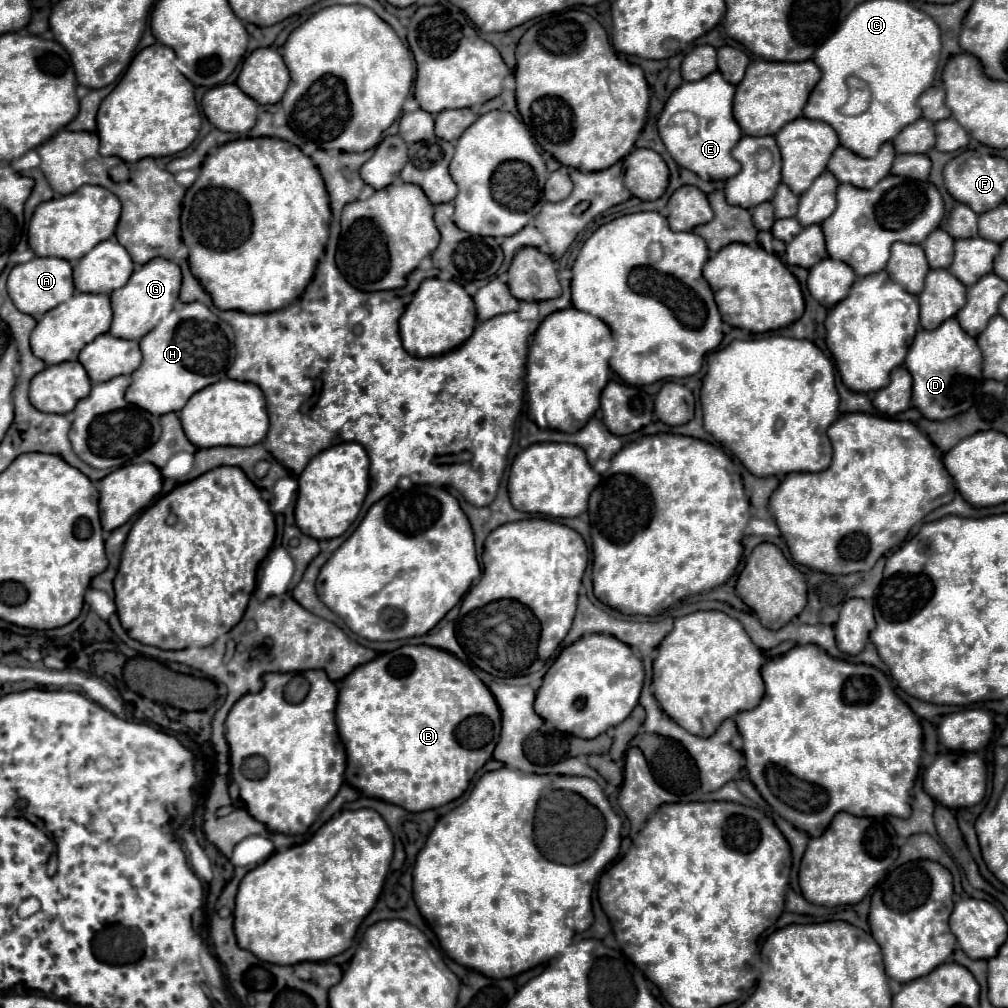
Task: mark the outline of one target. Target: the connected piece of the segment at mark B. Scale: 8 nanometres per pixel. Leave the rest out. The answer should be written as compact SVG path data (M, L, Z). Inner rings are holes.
M403 645L359 665L339 683L337 731L347 749L347 783L369 797L415 813L437 809L465 793L471 777L493 755L501 711L483 681L453 653L429 645Z

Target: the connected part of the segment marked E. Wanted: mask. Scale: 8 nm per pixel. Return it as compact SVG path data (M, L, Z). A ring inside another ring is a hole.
M719 71L707 75L699 81L685 81L671 93L671 97L667 99L663 113L657 121L659 135L661 135L669 155L675 159L675 163L693 171L703 181L727 181L741 171L741 165L731 157L731 149L743 137L737 121L733 119L733 107L731 107L733 95L735 95L735 85L725 81ZM679 111L691 111L699 117L699 131L695 135L689 135L681 127L669 125L669 119Z

